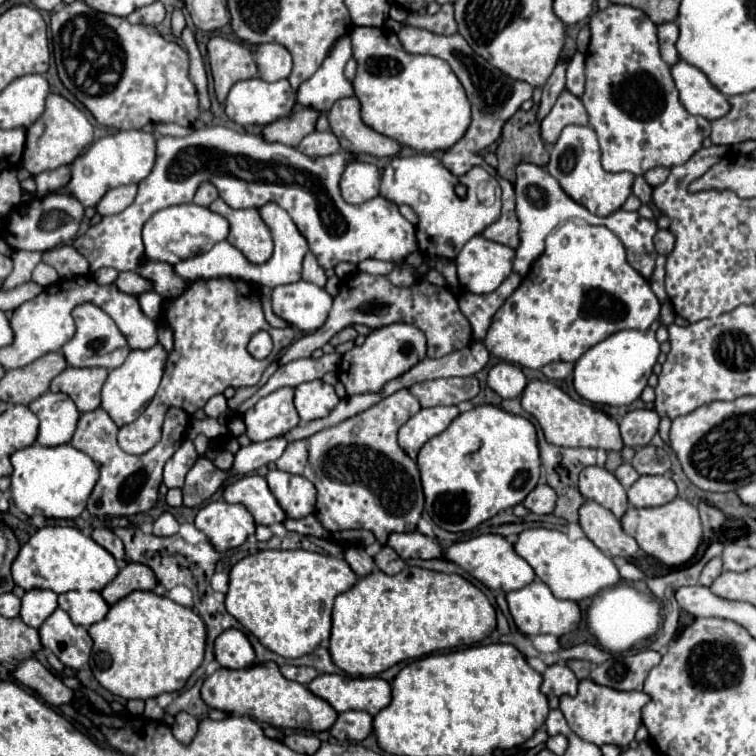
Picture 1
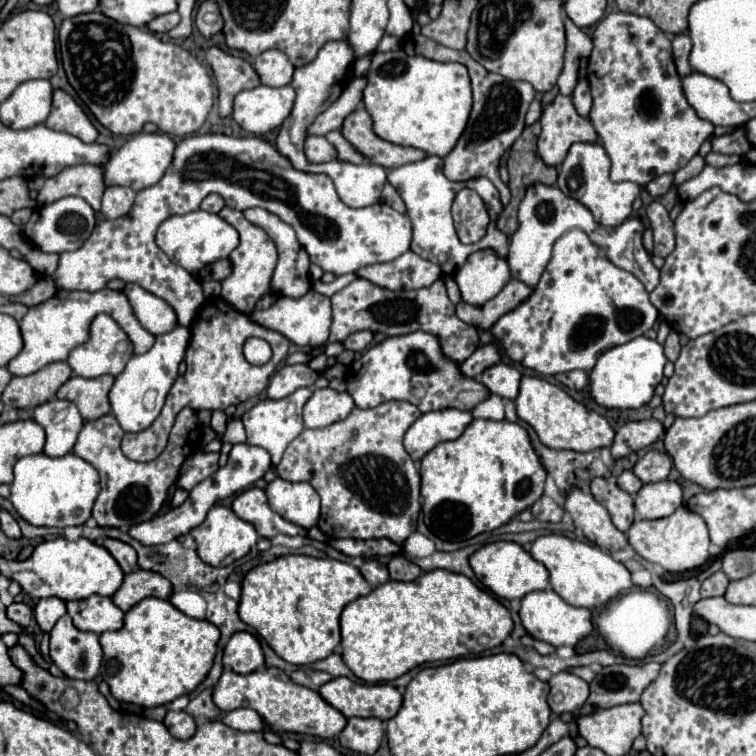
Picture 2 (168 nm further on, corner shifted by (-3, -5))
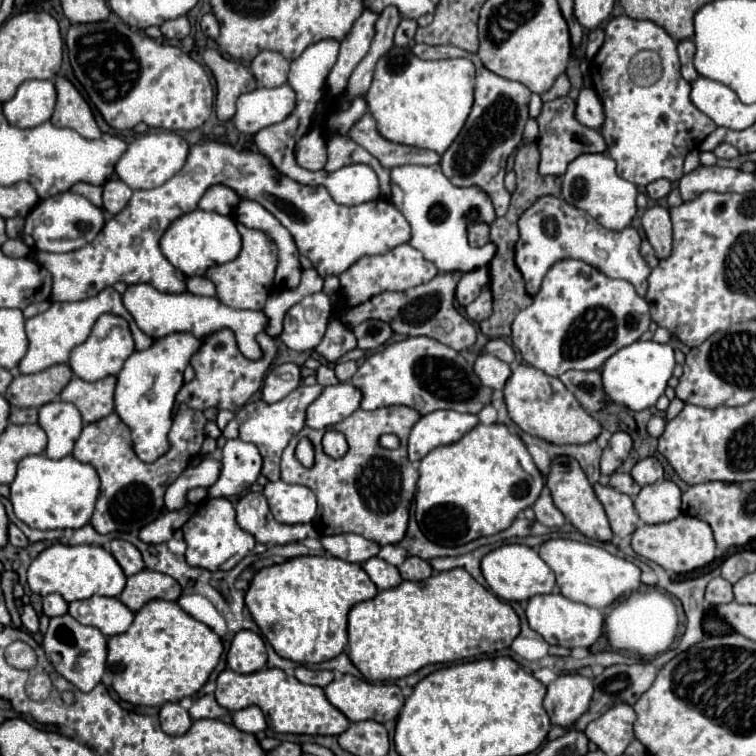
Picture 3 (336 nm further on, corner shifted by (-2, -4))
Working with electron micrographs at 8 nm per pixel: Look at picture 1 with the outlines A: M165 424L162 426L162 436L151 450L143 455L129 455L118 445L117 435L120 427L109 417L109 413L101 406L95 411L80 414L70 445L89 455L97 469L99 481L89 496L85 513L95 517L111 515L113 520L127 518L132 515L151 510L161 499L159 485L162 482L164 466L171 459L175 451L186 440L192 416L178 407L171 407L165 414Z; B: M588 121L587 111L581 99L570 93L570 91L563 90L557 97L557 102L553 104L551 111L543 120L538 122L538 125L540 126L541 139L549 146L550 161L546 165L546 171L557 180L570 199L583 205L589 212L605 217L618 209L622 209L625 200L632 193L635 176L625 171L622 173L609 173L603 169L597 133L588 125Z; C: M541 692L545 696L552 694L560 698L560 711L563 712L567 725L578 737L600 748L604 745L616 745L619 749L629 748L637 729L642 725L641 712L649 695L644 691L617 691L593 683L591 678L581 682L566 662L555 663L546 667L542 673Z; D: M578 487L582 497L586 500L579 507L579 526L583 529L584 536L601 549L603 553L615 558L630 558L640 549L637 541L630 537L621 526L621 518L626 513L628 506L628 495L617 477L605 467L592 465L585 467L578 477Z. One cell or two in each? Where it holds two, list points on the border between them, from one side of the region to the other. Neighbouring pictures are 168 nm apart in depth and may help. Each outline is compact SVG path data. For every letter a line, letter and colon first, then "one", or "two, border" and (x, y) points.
A: one
B: two, border (587, 124), (568, 124), (549, 146)
C: two, border (580, 682), (575, 694), (572, 696), (563, 694), (559, 697)
D: two, border (585, 499), (591, 498), (595, 500), (607, 508), (619, 520)

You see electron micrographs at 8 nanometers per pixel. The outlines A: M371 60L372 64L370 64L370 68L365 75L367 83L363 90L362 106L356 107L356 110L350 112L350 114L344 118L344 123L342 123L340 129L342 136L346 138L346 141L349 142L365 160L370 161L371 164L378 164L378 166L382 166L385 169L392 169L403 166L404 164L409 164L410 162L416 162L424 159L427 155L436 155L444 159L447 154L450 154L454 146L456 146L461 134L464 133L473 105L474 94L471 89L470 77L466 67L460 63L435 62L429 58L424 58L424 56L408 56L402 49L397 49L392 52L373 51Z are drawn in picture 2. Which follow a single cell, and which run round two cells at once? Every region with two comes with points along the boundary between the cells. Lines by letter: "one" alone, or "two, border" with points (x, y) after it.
A: two, border (362, 106), (370, 116), (372, 129), (377, 135), (392, 143), (421, 149), (426, 155)

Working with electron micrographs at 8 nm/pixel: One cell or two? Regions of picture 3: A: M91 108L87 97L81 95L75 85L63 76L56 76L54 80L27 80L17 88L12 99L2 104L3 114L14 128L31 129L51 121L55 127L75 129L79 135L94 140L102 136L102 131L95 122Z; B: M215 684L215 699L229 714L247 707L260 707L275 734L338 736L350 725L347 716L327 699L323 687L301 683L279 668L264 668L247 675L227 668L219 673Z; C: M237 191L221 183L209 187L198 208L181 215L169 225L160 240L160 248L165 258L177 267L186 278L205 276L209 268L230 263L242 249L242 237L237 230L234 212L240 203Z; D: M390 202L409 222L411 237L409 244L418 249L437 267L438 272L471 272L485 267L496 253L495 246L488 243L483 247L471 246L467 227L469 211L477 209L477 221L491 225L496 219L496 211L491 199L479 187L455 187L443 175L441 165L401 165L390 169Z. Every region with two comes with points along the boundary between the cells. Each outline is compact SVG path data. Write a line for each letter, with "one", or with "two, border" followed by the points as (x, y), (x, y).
A: two, border (54, 80), (56, 100), (50, 120)
B: one
C: two, border (198, 208), (215, 212), (232, 215)
D: one

